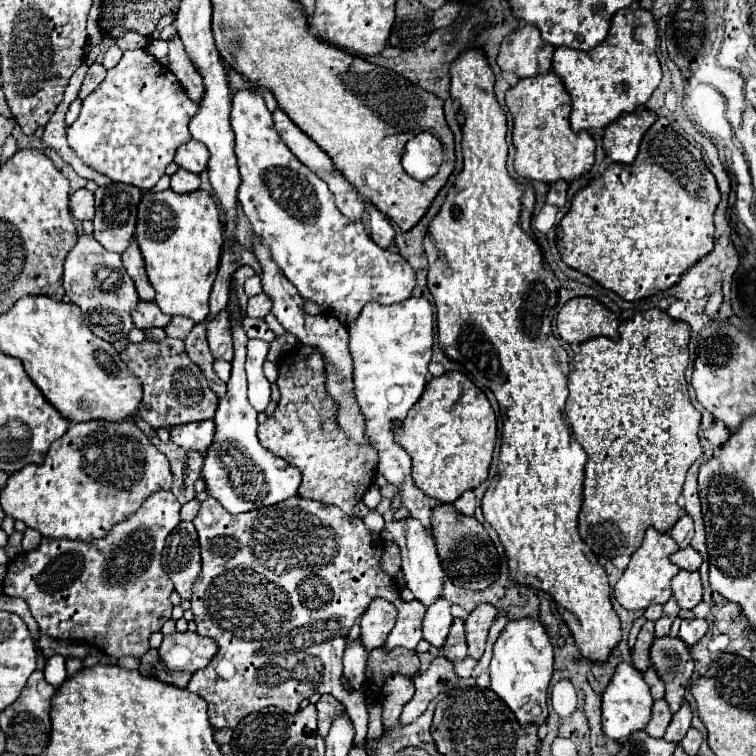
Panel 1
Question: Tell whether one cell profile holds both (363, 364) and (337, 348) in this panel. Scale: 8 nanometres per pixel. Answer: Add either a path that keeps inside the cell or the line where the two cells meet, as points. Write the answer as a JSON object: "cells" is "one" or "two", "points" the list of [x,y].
{"cells":"two","points":[[346,324],[347,333],[349,334],[349,351],[351,354],[351,365],[353,366],[352,380],[354,381],[355,401],[359,406],[363,419]]}

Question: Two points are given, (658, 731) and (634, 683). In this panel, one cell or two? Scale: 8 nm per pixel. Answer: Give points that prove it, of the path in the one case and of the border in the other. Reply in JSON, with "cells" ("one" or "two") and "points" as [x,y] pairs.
{"cells":"two","points":[[645,731],[646,726],[650,721],[651,715],[653,714],[653,705],[655,701]]}

